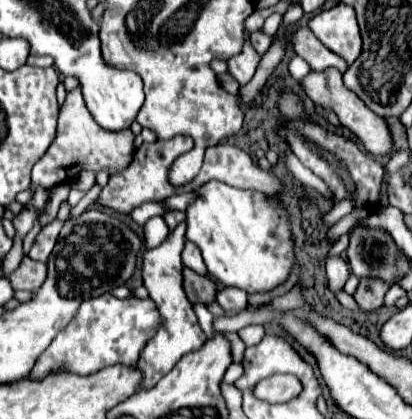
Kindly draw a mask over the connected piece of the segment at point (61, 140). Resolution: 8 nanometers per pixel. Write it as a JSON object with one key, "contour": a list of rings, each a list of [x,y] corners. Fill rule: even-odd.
{"contour":[[[80,86],[74,88],[62,108],[60,108],[60,118],[58,118],[58,136],[52,142],[52,146],[48,148],[48,152],[42,156],[42,160],[38,160],[32,168],[32,186],[30,190],[52,190],[60,184],[64,184],[68,178],[74,178],[76,174],[80,174],[82,170],[90,170],[90,172],[100,172],[100,170],[108,170],[110,176],[116,172],[124,172],[124,168],[128,168],[128,164],[132,162],[134,156],[134,134],[130,130],[126,132],[108,132],[102,130],[94,118],[90,116],[86,104],[84,104],[84,96],[80,92]],[[64,170],[72,170],[70,176],[64,174]]]}

